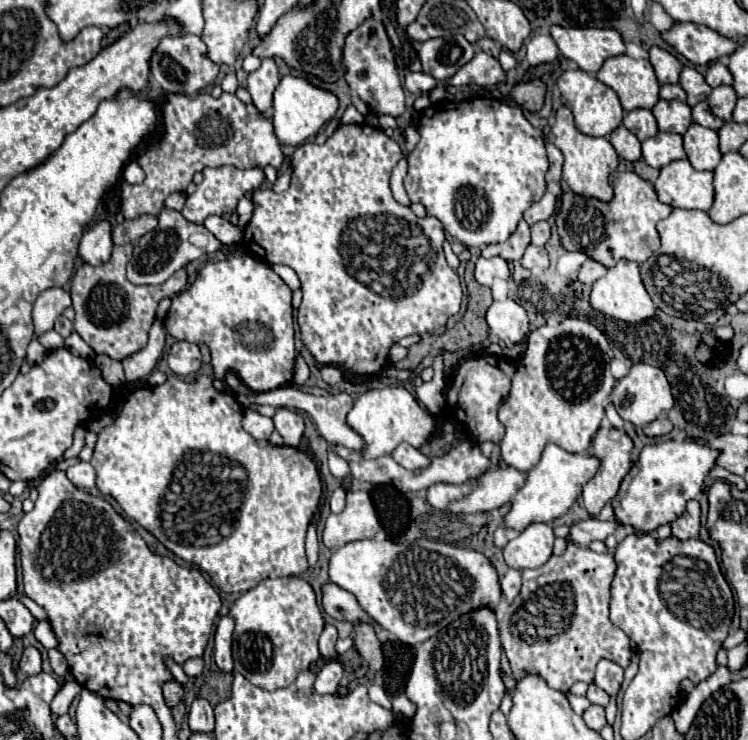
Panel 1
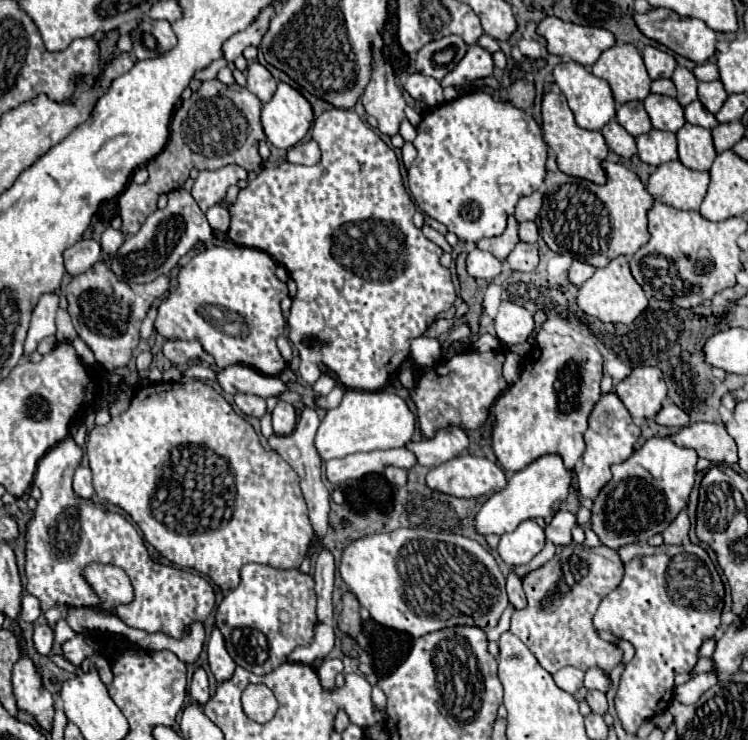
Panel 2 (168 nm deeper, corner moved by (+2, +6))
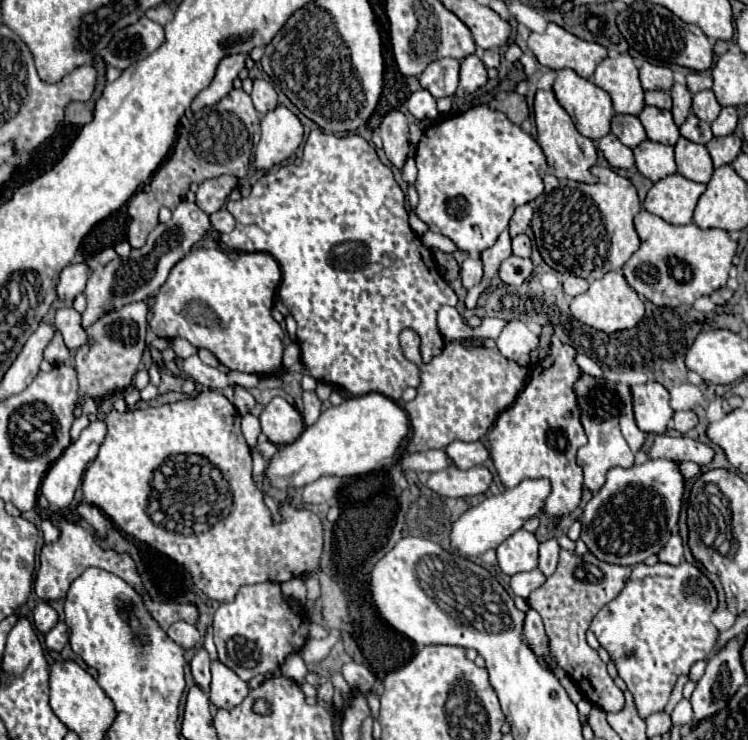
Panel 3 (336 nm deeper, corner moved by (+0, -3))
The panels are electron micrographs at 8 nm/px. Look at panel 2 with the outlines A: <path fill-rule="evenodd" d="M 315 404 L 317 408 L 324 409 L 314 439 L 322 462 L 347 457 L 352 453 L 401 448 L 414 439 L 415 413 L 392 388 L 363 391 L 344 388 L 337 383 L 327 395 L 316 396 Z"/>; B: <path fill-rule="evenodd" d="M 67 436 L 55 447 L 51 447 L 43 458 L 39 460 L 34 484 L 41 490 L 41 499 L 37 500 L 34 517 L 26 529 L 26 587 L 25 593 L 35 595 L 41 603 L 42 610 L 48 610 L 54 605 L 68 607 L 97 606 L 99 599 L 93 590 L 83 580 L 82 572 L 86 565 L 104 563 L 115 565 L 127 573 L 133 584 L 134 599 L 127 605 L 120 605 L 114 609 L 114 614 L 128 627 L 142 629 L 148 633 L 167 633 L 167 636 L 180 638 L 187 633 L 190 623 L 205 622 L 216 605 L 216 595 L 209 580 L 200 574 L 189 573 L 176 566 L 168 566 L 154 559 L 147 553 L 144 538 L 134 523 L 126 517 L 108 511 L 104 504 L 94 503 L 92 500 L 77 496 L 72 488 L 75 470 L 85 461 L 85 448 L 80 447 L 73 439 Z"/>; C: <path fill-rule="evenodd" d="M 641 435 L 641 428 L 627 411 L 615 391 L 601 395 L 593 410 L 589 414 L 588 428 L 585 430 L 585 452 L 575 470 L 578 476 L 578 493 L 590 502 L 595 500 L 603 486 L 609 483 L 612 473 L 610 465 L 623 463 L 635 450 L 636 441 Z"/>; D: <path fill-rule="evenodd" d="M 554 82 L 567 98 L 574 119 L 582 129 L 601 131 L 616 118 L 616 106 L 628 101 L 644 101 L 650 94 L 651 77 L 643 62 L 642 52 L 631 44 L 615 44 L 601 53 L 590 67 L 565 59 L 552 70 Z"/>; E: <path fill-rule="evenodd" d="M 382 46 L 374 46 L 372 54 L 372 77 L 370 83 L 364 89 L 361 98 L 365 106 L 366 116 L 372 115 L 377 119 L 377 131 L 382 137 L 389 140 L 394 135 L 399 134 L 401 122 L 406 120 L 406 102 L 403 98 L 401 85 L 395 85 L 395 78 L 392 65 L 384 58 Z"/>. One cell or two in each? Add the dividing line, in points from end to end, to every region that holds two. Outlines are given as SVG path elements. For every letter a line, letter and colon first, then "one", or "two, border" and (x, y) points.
A: two, border (345, 388), (340, 401), (333, 408), (324, 411)
B: one
C: one
D: two, border (589, 67), (596, 76), (602, 78), (610, 86), (612, 96), (617, 104)
E: one

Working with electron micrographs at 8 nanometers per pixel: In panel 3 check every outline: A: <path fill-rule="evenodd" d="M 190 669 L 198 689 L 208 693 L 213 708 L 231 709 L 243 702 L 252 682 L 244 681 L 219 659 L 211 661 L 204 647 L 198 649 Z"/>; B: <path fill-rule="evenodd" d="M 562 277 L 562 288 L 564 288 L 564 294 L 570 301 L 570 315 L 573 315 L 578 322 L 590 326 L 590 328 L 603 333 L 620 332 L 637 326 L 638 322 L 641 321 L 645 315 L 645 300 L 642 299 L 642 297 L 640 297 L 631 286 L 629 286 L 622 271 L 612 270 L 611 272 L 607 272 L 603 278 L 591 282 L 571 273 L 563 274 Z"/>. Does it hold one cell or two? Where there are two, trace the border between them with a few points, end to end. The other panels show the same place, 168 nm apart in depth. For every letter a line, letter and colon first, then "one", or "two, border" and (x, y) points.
A: two, border (211, 661), (209, 664), (211, 678), (208, 693)
B: two, border (590, 282), (588, 288), (583, 293), (579, 293), (569, 299)

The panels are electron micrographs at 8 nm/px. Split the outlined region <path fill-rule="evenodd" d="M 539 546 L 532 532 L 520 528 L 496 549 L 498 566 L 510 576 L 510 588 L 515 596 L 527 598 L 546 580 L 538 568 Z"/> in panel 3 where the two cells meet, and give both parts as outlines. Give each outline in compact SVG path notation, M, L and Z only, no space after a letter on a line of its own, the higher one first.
M520 528L496 549L501 571L509 575L528 572L538 568L540 543L532 532Z
M539 568L514 574L510 578L511 590L515 596L521 596L521 598L527 598L533 593L533 590L540 588L546 580L545 574Z

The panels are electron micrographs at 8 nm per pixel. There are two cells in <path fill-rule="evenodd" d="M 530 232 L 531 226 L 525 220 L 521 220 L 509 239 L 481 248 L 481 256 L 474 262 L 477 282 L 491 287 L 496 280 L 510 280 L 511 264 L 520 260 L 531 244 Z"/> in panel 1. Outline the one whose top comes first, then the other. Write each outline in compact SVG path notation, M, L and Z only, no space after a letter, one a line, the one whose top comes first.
M521 220L517 230L514 231L513 235L510 235L509 239L501 243L484 246L480 251L481 256L486 258L501 257L512 264L514 261L521 259L527 247L531 244L530 232L531 226L525 220Z
M479 256L474 262L474 275L481 285L491 287L496 280L510 280L512 278L511 263L501 257Z

